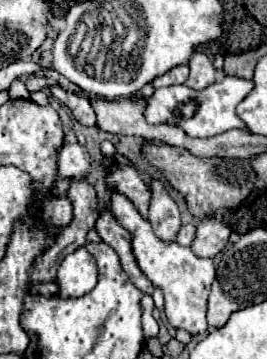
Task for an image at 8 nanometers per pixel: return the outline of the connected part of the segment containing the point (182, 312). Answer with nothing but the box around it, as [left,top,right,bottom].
[108,186,216,336]

